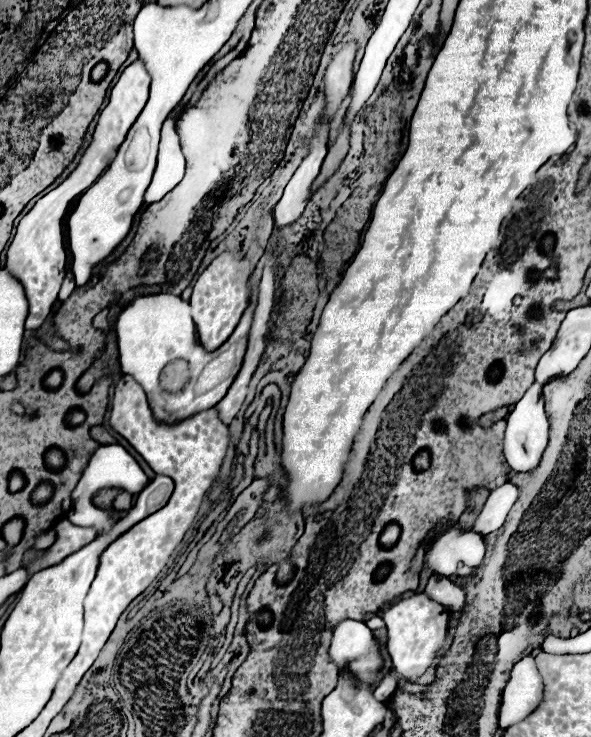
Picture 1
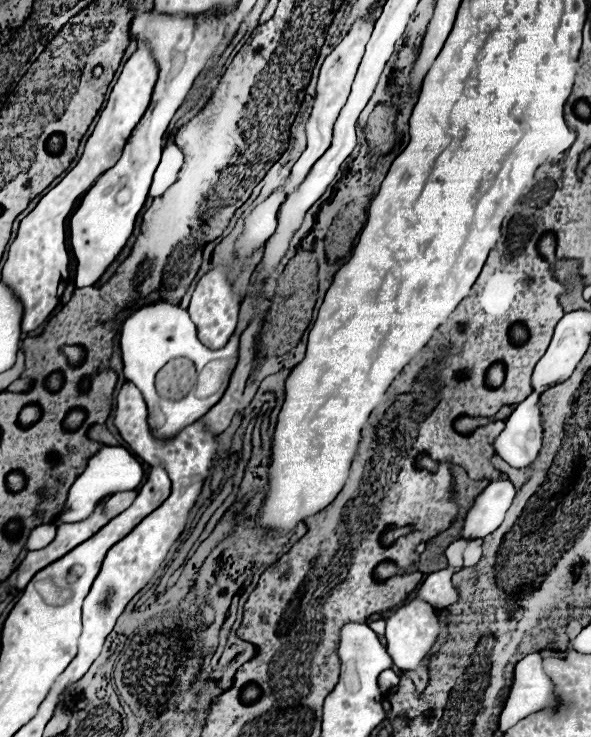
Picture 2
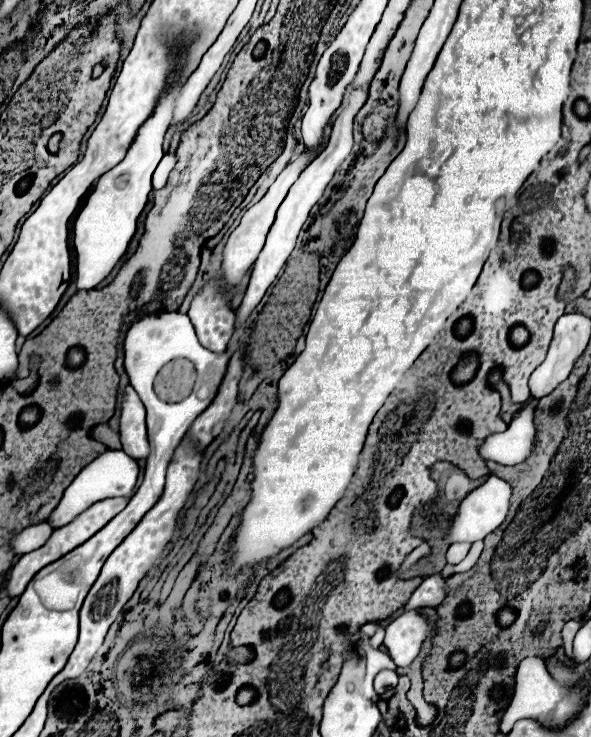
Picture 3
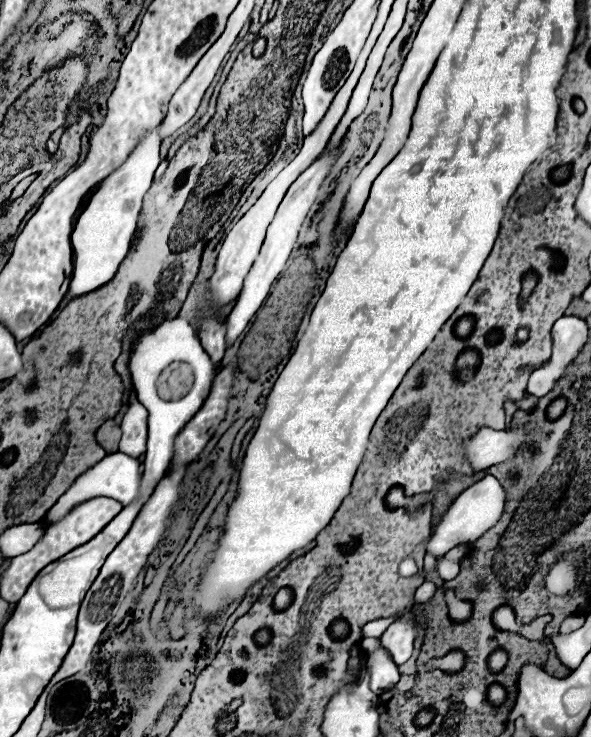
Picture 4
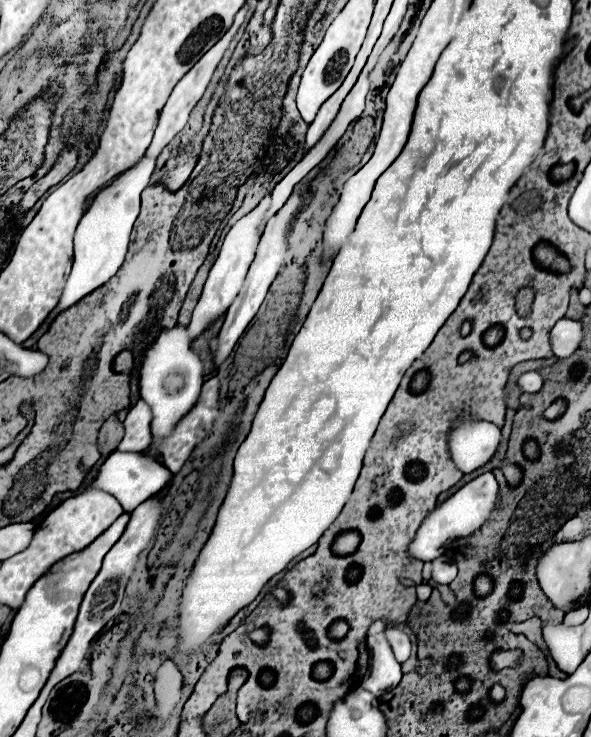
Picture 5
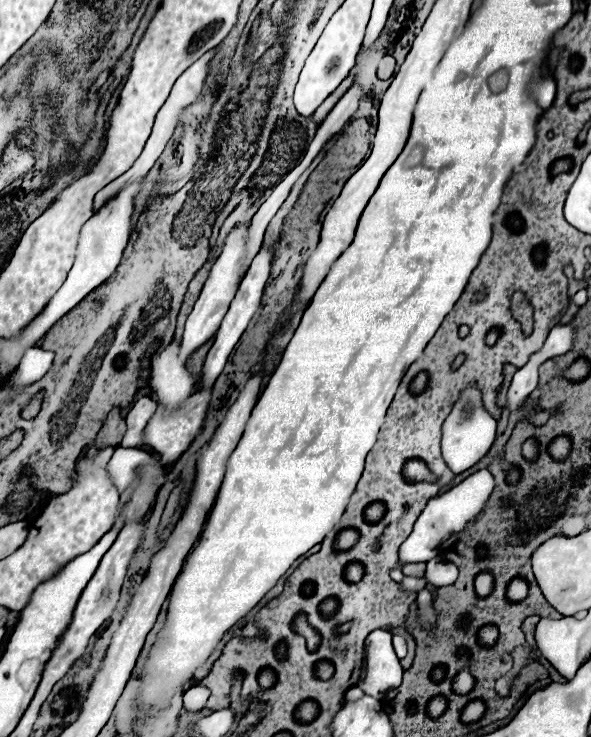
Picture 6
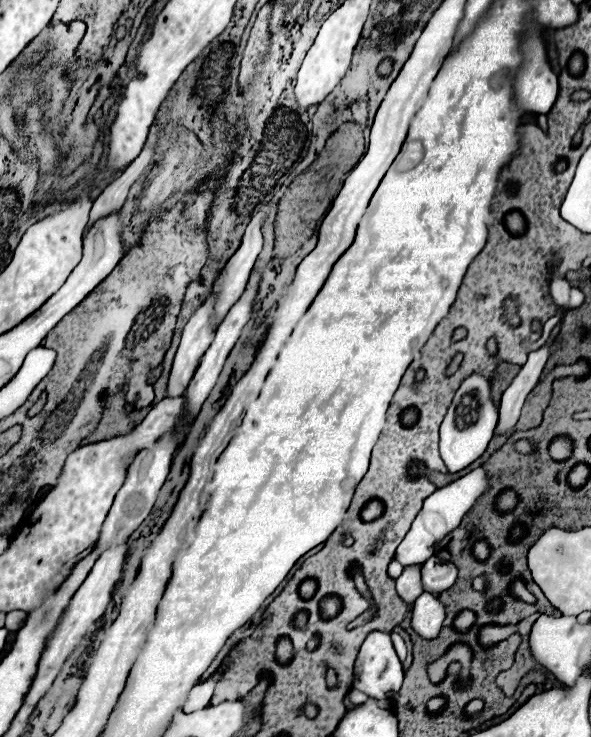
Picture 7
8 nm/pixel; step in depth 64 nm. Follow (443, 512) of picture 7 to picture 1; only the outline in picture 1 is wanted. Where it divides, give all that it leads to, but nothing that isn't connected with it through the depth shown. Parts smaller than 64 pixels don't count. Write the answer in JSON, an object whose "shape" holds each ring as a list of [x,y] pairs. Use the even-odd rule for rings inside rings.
{"shape":[[[506,482],[494,490],[490,490],[486,502],[484,502],[484,508],[480,510],[480,514],[476,516],[474,524],[472,524],[472,530],[486,536],[494,530],[498,530],[510,508],[514,506],[514,502],[518,500],[518,488],[512,484],[512,482]]]}

